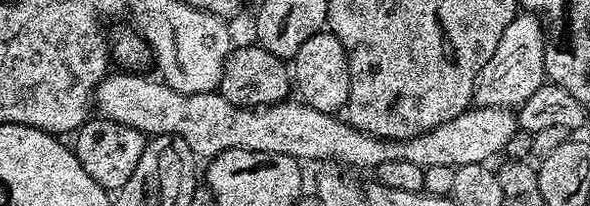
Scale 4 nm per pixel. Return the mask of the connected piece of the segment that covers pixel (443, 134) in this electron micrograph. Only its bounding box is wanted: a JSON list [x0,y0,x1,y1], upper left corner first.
[95,73,519,169]

